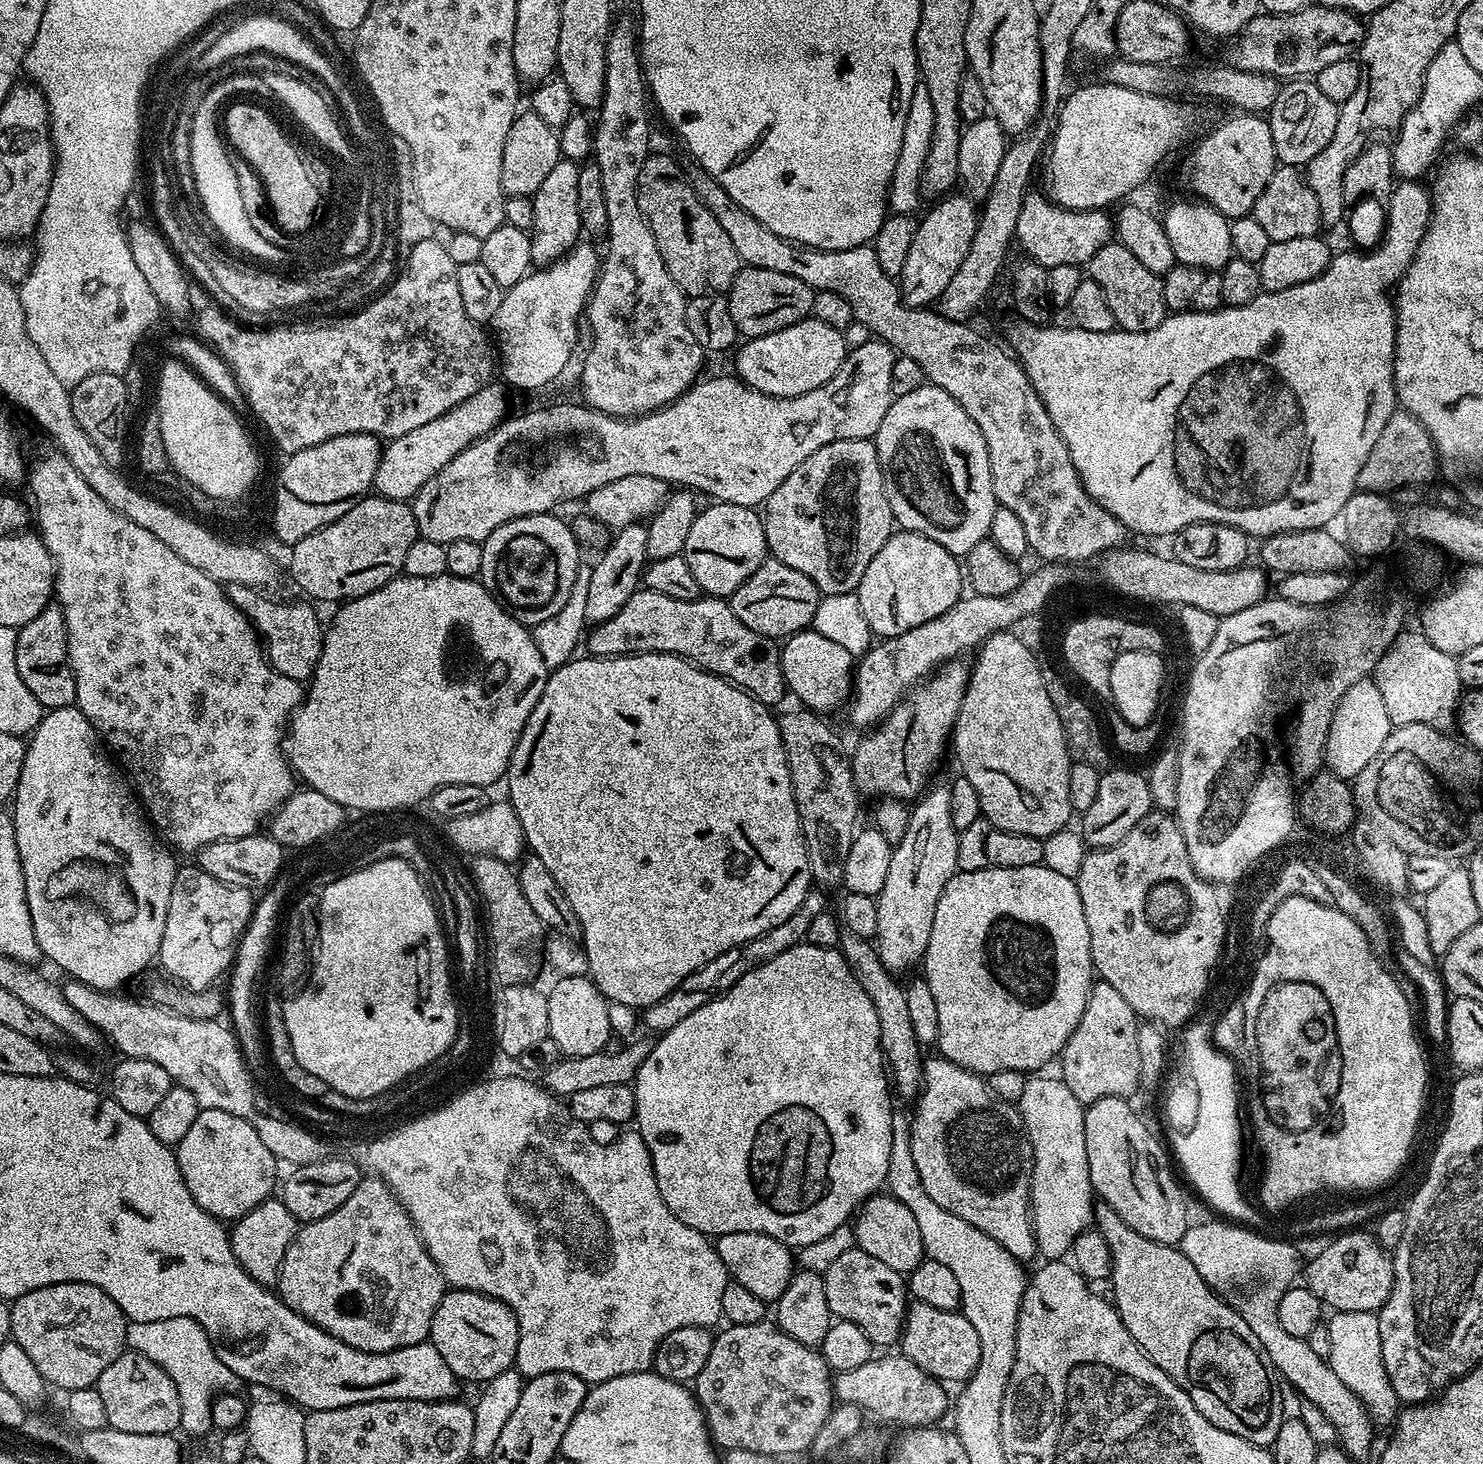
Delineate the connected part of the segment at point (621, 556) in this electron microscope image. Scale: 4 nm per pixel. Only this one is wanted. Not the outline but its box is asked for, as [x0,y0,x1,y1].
[586,523,648,626]

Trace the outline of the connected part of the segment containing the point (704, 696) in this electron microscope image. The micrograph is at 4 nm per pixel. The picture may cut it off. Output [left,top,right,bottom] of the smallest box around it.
[506,652,813,1010]

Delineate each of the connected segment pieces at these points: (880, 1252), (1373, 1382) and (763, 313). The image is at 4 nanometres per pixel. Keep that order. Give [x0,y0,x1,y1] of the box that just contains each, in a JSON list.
[[854,1194,926,1274],[1327,1312,1400,1427],[726,267,816,337]]

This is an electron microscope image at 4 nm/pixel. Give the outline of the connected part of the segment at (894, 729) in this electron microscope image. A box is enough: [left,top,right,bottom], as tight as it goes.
[850,658,970,802]

